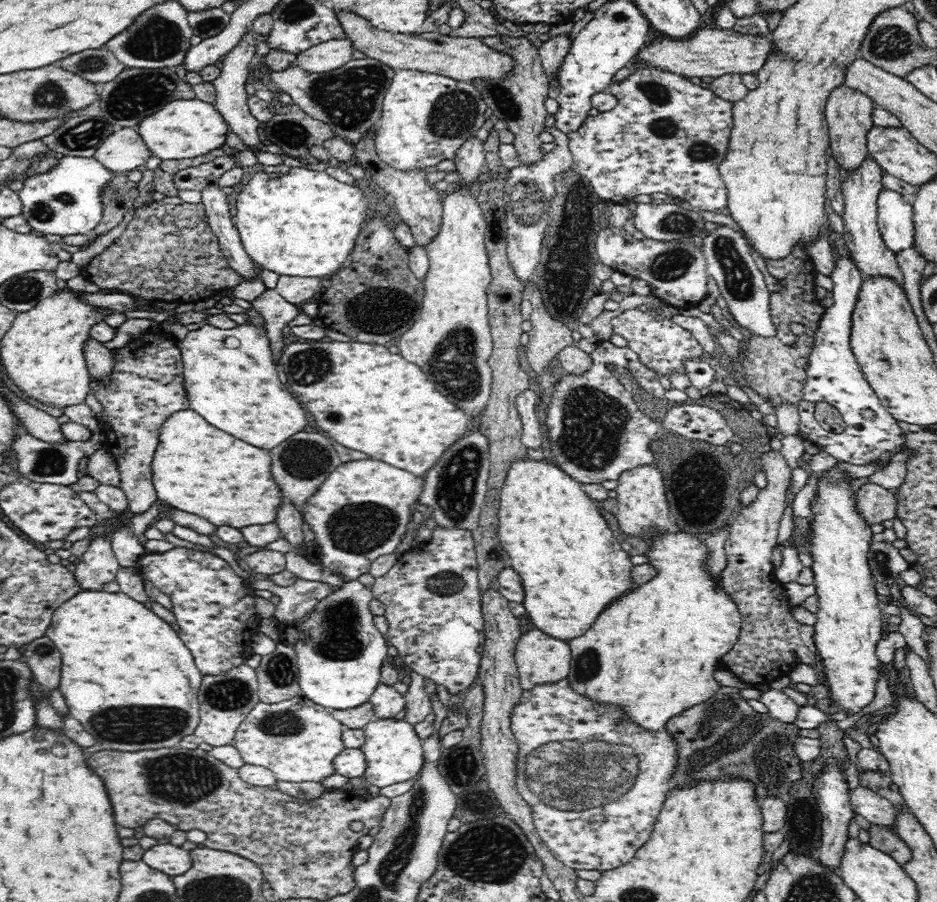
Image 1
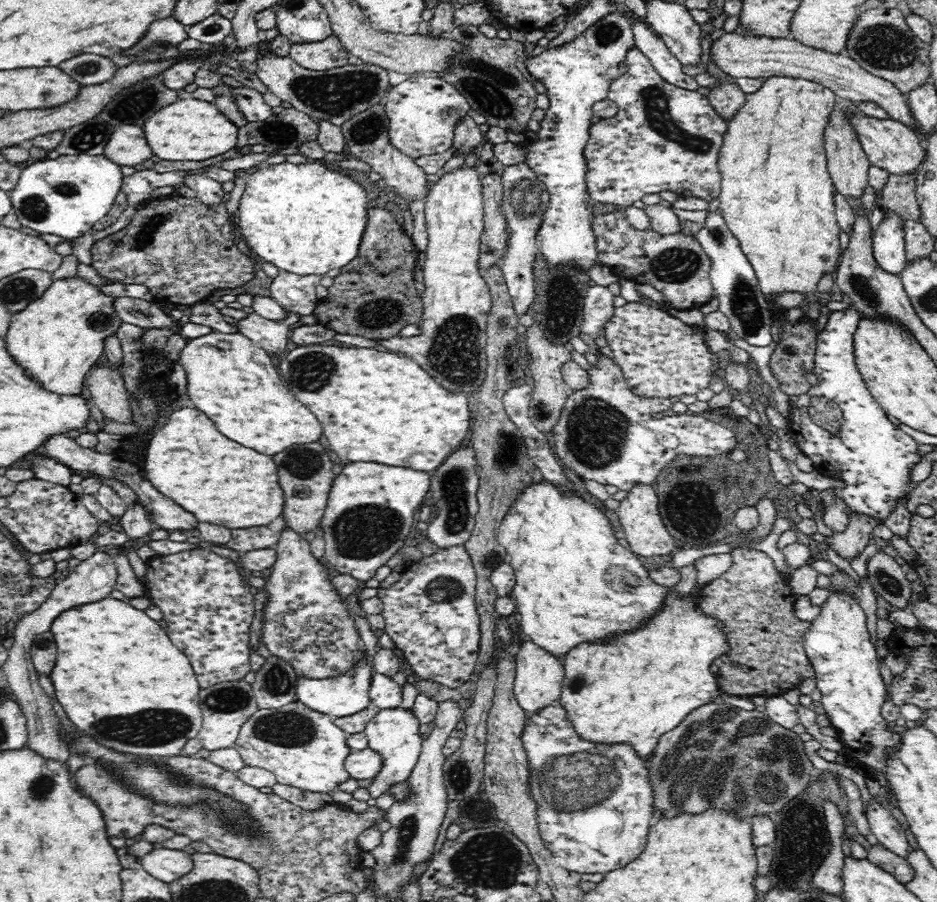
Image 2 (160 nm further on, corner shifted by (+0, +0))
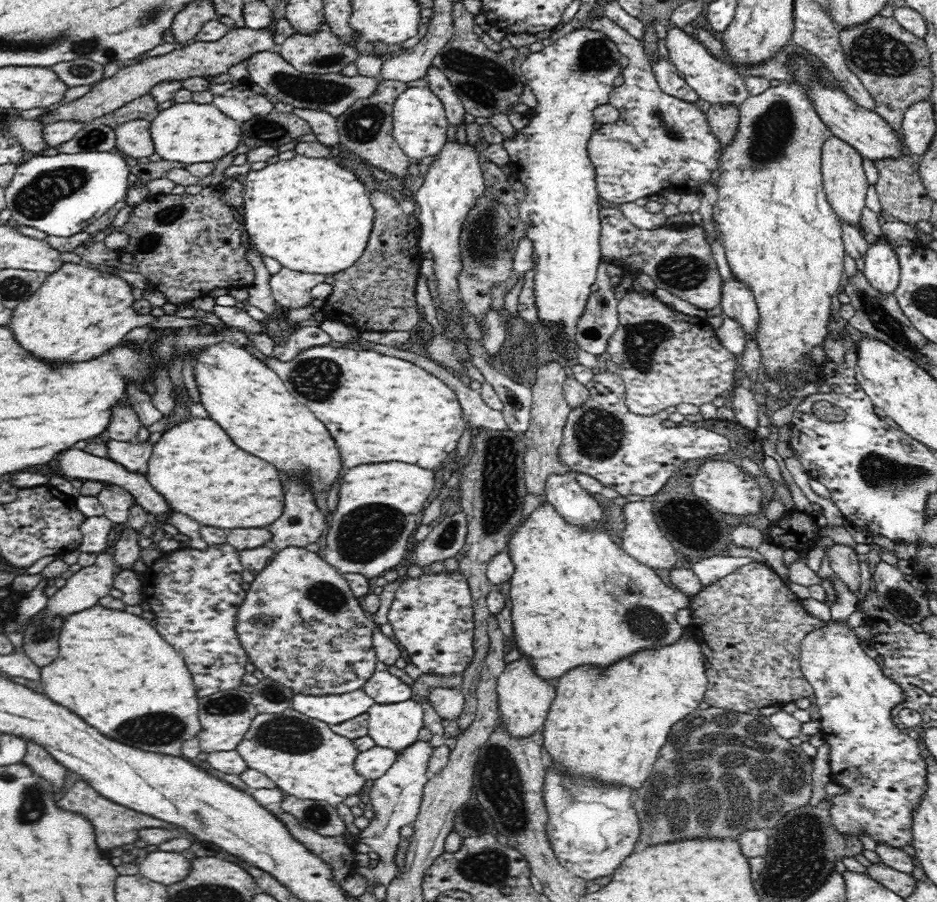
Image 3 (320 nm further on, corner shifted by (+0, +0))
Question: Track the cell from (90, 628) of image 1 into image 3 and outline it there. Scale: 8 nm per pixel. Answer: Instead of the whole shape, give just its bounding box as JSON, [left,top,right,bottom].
[36,605,201,757]

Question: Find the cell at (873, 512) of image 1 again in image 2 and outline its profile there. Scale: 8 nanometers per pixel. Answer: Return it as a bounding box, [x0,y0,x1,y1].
[809,513,878,563]

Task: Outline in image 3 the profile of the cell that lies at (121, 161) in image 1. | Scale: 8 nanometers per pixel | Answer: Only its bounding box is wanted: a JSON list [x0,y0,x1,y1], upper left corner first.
[115,119,155,158]

